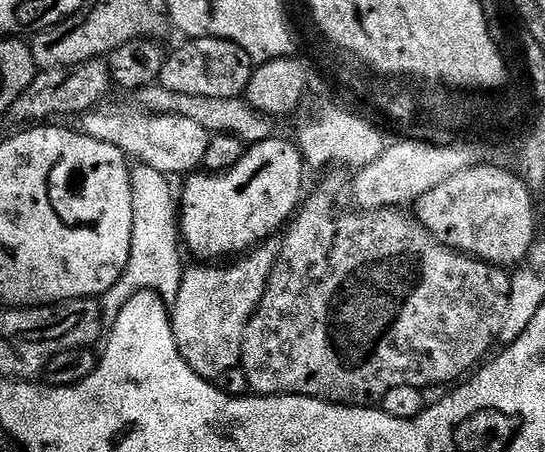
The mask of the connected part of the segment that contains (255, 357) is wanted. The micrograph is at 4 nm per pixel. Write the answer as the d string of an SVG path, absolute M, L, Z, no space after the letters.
M329 183L323 184L308 199L309 196L292 216L293 224L290 225L289 232L281 243L281 251L279 247L276 252L273 271L269 274L269 283L265 286L261 303L254 309L241 338L239 371L245 374L250 392L259 395L306 395L312 399L328 399L330 403L344 403L350 407L368 407L376 404L388 391L399 385L428 389L437 387L440 383L456 384L462 377L468 376L494 350L493 342L495 344L498 342L509 308L511 279L502 268L495 267L492 263L482 263L480 259L475 259L471 255L460 254L452 247L444 247L410 214L405 215L407 213L404 210L358 210L357 215L344 215L343 212L337 211L337 195Z

